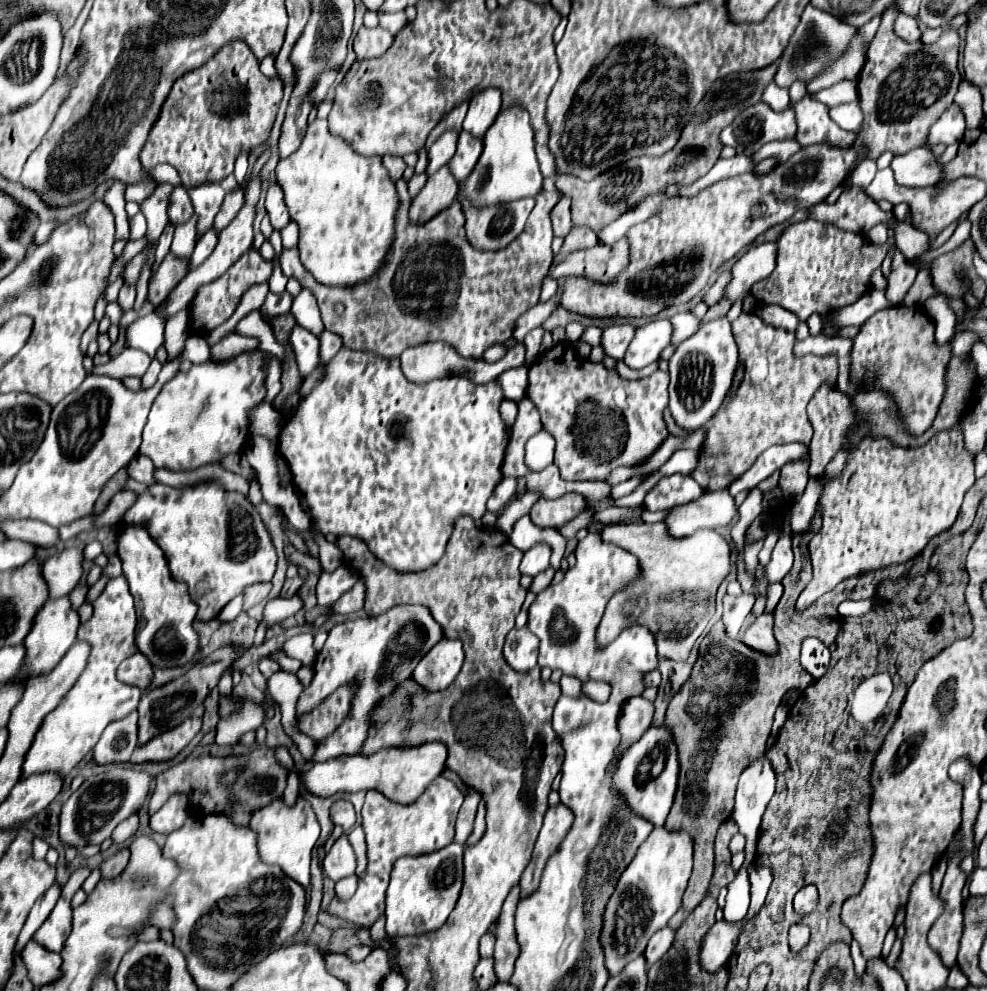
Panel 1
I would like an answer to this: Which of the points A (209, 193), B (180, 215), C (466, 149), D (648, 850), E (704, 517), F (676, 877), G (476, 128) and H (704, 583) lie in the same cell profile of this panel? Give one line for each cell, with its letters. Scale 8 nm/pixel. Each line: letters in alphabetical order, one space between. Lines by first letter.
A
B
C
D F
E
G
H

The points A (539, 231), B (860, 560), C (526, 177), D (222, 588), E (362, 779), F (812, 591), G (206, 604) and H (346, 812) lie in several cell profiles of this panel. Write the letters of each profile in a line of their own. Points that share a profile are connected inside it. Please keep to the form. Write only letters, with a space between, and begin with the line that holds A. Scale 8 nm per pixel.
A
B F
C
D G
E
H

